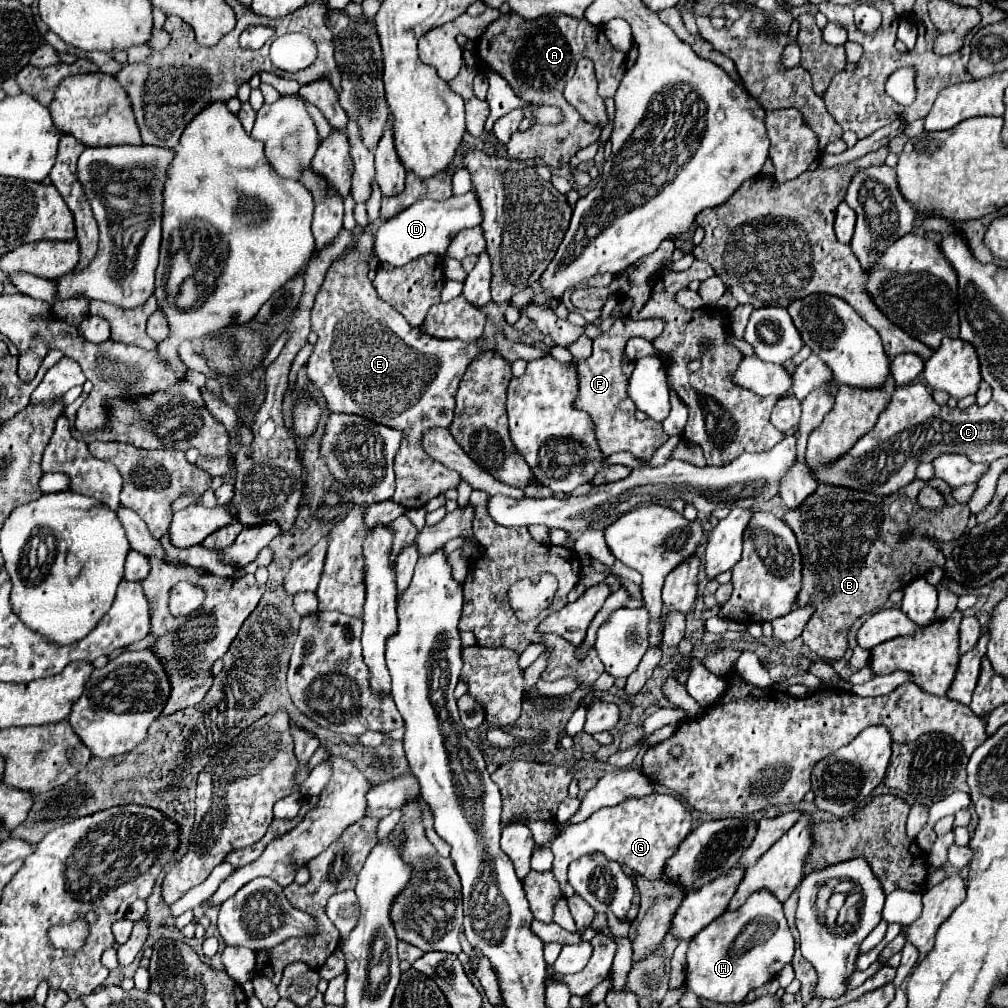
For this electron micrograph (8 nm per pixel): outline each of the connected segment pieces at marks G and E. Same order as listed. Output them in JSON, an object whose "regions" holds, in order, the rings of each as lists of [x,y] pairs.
{"regions":[[[[650,794],[644,798],[632,798],[612,808],[602,808],[594,812],[586,822],[568,826],[552,844],[554,854],[554,876],[560,882],[562,896],[570,898],[574,890],[566,888],[566,870],[568,864],[574,858],[580,858],[582,854],[606,854],[606,858],[616,860],[620,866],[630,868],[638,872],[640,876],[648,880],[658,880],[662,876],[662,866],[666,864],[666,858],[674,854],[674,848],[682,838],[686,838],[686,832],[692,830],[692,816],[684,808],[682,802],[678,802],[674,796],[668,794]]],[[[372,182],[372,194],[366,200],[368,226],[362,230],[356,244],[332,262],[316,294],[312,330],[318,334],[318,342],[314,344],[314,354],[306,368],[332,412],[358,414],[402,432],[402,446],[394,458],[396,490],[392,500],[410,510],[426,506],[426,502],[444,494],[448,488],[456,488],[460,482],[458,472],[426,454],[422,436],[428,428],[448,428],[452,424],[458,382],[470,358],[480,354],[482,338],[474,342],[474,346],[426,338],[426,334],[410,326],[390,304],[376,298],[378,294],[366,274],[374,242],[370,224],[378,218],[380,198],[380,188]]]]}

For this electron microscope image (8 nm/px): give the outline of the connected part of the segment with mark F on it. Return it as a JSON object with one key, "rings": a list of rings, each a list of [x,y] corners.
{"rings":[[[618,318],[612,328],[594,340],[594,352],[590,358],[578,362],[578,398],[574,400],[574,408],[586,412],[596,428],[596,440],[604,456],[614,452],[630,452],[636,460],[650,464],[652,454],[668,440],[668,434],[662,430],[662,424],[654,424],[648,418],[638,422],[634,418],[636,406],[628,396],[628,378],[620,370],[620,360],[624,356],[624,346],[630,337],[642,337],[653,341],[662,334],[664,324],[658,318],[646,320],[630,320]]]}

